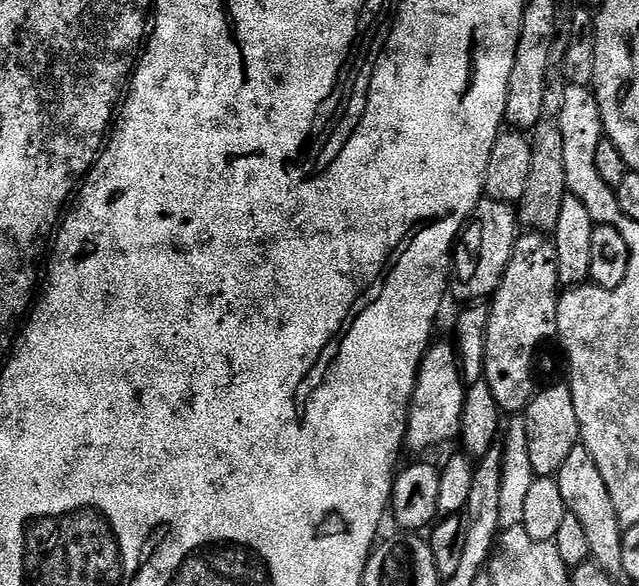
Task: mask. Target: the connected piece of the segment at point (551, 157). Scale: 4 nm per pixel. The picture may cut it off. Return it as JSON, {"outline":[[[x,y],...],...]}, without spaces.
{"outline":[[[564,23],[559,26],[559,36],[552,44],[552,58],[550,68],[546,75],[546,99],[544,100],[544,118],[531,130],[532,154],[530,155],[530,179],[526,186],[526,195],[518,203],[518,221],[525,230],[542,233],[545,235],[555,234],[558,227],[558,215],[562,212],[562,199],[569,196],[568,184],[566,183],[566,162],[562,148],[562,131],[557,118],[560,116],[560,108],[564,102],[564,90],[566,82],[564,64],[568,38],[572,36],[571,24]]]}

